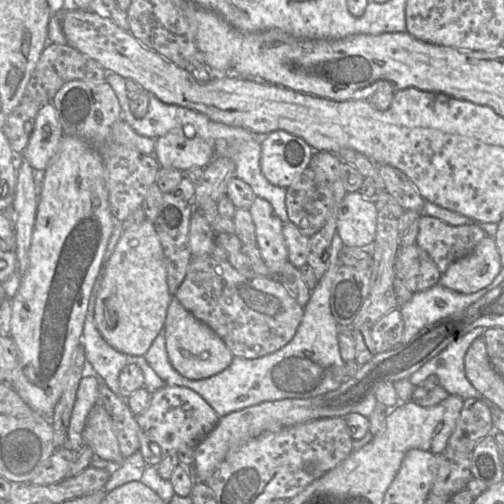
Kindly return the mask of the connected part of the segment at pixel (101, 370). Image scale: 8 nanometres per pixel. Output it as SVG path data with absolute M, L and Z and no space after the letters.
M117 222L115 225L115 231L109 239L108 246L102 261L102 265L99 271L99 274L95 280L95 283L92 288L91 296L88 303L88 310L85 316L81 344L85 351L85 356L87 363L92 366L94 374L100 379L100 382L104 382L116 395L120 395L119 391L119 374L121 370L128 364L136 364L140 367L144 375L144 387L152 394L153 392L157 391L158 389L164 387L166 385L165 381L163 381L155 371L149 366L144 356L132 356L128 354L124 354L119 352L112 346L110 346L101 336L100 332L98 331L95 319L94 319L94 308L96 302L96 296L98 290L100 288L100 284L104 275L104 271L107 265L107 262L112 255L114 248L122 235L122 222Z

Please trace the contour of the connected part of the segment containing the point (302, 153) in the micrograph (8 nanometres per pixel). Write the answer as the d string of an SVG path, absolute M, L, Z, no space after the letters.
M275 130L261 141L260 169L273 185L287 188L309 166L312 146L302 137Z

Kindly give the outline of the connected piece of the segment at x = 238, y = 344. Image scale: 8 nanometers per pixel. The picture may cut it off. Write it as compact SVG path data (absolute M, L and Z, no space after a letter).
M192 255L186 276L174 297L194 317L209 326L224 341L233 356L247 359L271 354L287 345L294 337L304 315L304 308L276 278L261 276L252 269L238 271L228 260L217 260L211 255Z

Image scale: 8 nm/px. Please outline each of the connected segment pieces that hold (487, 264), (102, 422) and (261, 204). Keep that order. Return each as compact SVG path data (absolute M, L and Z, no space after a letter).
M487 235L470 254L454 261L441 274L439 283L453 291L471 294L488 286L501 268L495 240Z
M97 403L89 412L82 433L84 444L88 445L95 456L107 461L122 464L118 439L111 416L104 406Z
M255 197L248 209L256 229L256 243L272 276L279 276L288 261L283 225L271 203Z

